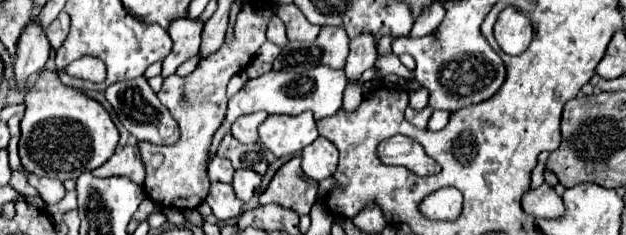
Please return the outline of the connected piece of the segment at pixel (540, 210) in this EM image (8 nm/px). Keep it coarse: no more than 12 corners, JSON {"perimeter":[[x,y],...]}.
{"perimeter":[[543,182],[521,198],[524,212],[535,218],[559,218],[561,196]]}

